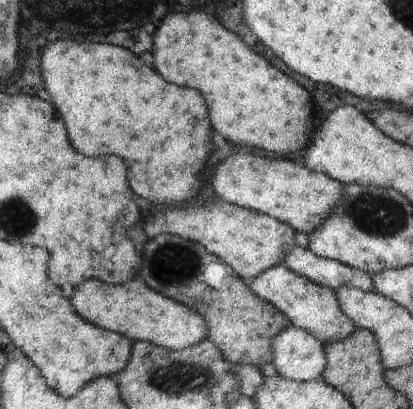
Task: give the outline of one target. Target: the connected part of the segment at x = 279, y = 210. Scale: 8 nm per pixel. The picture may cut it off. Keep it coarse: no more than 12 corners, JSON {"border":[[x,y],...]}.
{"border":[[234,154],[218,199],[310,234],[344,185],[282,158]]}

